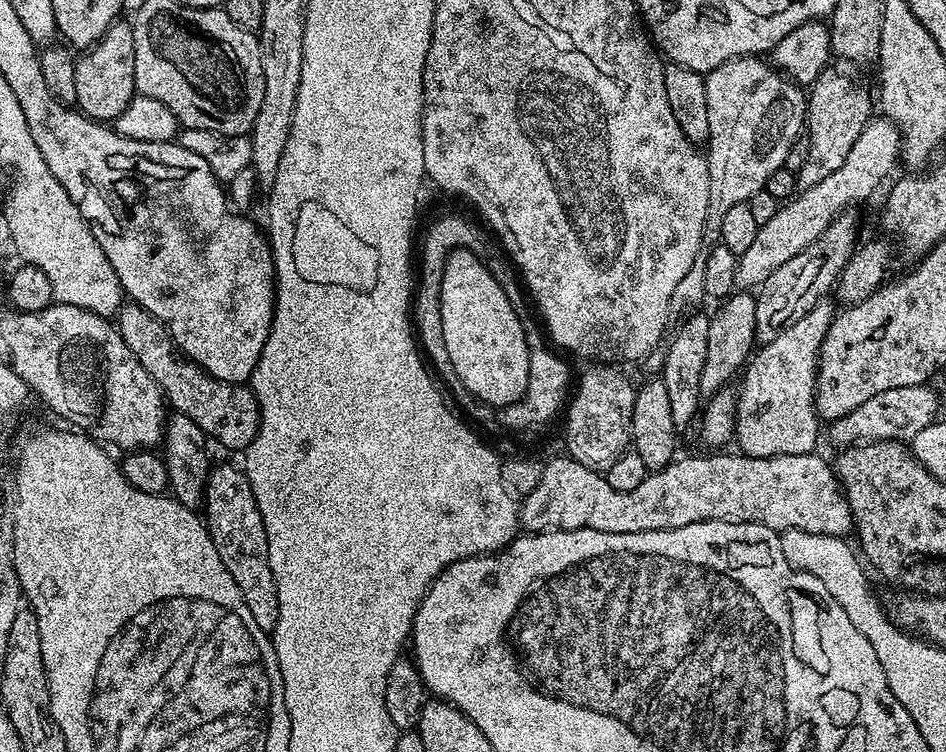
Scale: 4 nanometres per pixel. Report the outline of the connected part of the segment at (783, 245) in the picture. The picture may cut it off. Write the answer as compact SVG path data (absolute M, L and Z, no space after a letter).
M887 118L869 120L862 134L858 134L858 142L854 142L850 154L846 154L846 162L842 162L834 174L822 178L818 186L803 189L795 198L789 199L770 222L759 225L754 242L736 261L737 285L752 290L763 284L774 270L778 270L778 266L782 266L782 262L790 262L794 254L806 250L806 246L810 246L810 242L814 242L814 238L818 238L836 216L856 206L852 204L859 200L866 199L891 174L892 167L899 160L900 131Z

